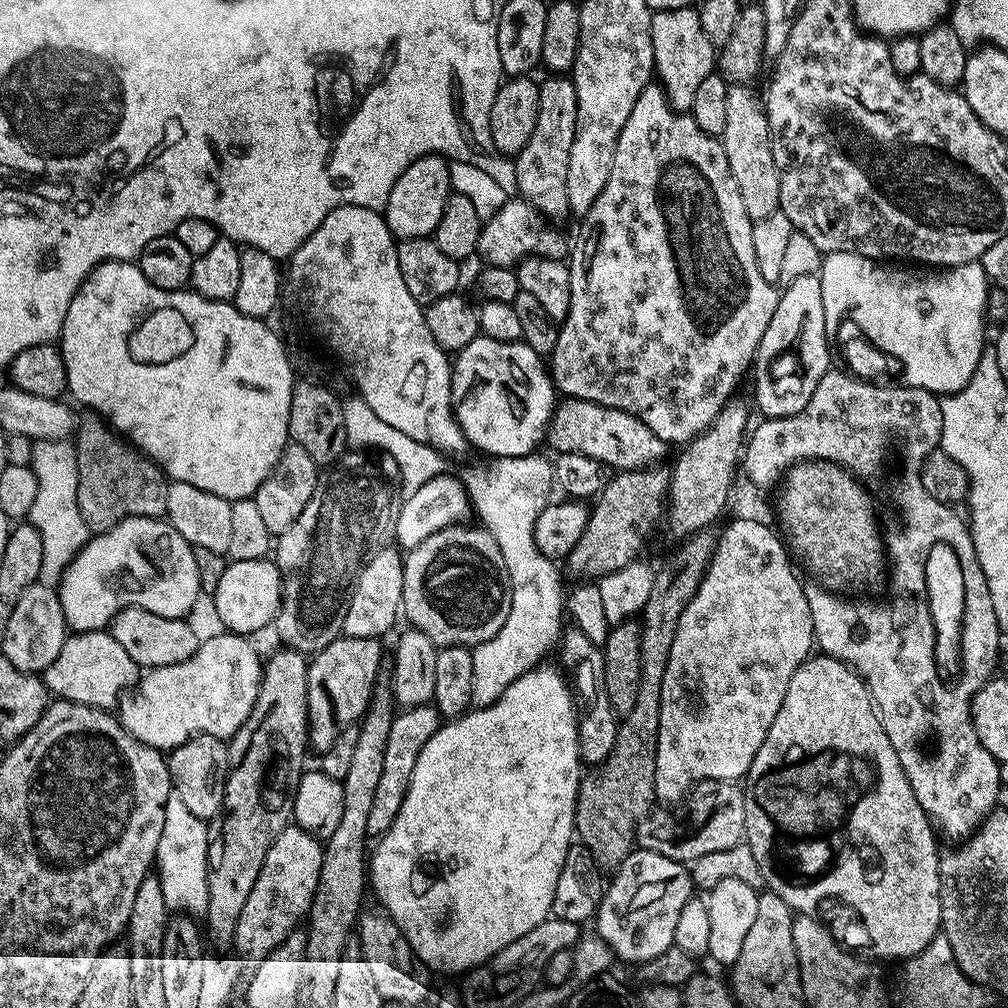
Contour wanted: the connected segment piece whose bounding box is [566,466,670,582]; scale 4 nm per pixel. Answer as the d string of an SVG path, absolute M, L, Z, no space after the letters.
M664 466L617 471L599 496L595 497L586 530L582 530L578 546L570 550L566 561L569 574L580 576L576 578L588 582L614 570L622 570L622 566L637 559L644 543L651 538L656 523L659 520L661 523L665 515L669 479L669 469Z

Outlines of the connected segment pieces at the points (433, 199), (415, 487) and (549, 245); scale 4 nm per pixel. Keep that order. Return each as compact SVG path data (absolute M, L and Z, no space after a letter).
M423 156L414 161L394 182L390 198L382 210L384 221L397 241L413 240L419 236L431 237L442 218L442 210L453 191L450 182L449 161L442 156Z
M345 399L343 405L342 422L346 422L346 438L349 445L356 450L379 450L390 454L394 458L394 462L398 462L400 483L405 497L417 493L426 482L442 472L441 453L429 444L419 444L414 442L414 438L406 438L406 434L402 434L402 430L394 430L394 426L382 422L382 418L378 418L378 414L374 414L374 410L370 410L370 406L366 406L364 400Z
M509 198L493 217L483 221L479 255L484 255L489 265L498 268L513 267L527 256L564 260L570 252L570 240L552 224L555 223L550 222L549 217L542 215L534 206L530 206L530 202L522 198Z

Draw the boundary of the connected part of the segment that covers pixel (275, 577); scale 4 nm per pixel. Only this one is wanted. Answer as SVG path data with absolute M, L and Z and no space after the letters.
M265 558L228 562L210 601L216 607L217 618L224 623L223 627L227 631L248 638L253 635L251 632L260 632L267 624L269 627L275 621L281 598L280 572L271 559Z

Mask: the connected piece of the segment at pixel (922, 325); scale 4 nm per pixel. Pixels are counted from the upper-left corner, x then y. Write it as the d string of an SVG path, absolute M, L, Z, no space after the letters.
M830 252L824 256L818 275L822 282L822 310L829 325L840 322L843 317L852 317L876 344L884 344L888 352L896 352L896 356L904 360L912 388L951 394L970 382L986 350L984 322L988 315L990 281L980 260L953 268L925 270L920 266L889 266L857 252Z

